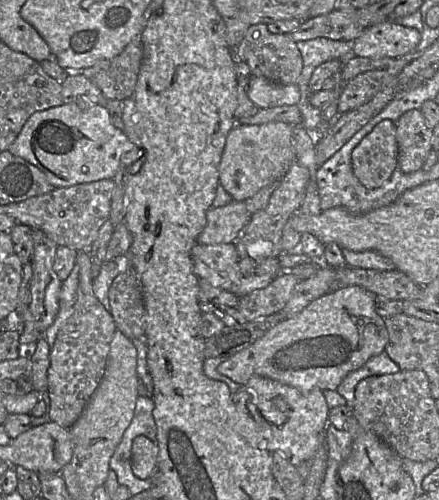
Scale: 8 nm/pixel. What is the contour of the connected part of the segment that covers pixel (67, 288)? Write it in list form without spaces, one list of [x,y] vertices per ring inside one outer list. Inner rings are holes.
[[[74,265],[73,270],[67,280],[62,283],[59,294],[59,311],[51,326],[49,326],[43,336],[49,343],[50,349],[54,345],[59,329],[64,325],[66,320],[72,315],[74,305],[77,299],[77,288],[79,281],[79,266]]]

